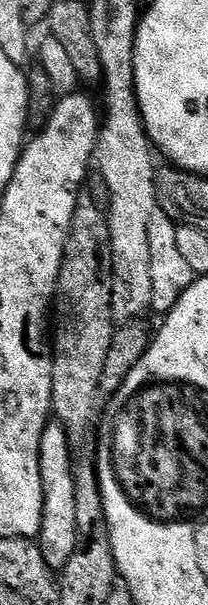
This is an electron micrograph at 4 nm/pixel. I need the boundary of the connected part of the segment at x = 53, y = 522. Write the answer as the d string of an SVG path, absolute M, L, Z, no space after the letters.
M57 420L47 422L44 436L40 436L40 480L44 488L44 512L36 546L40 551L41 561L46 562L55 572L62 571L68 564L72 552L76 552L75 457L75 451L70 445L70 437L68 432L64 432L62 423Z

